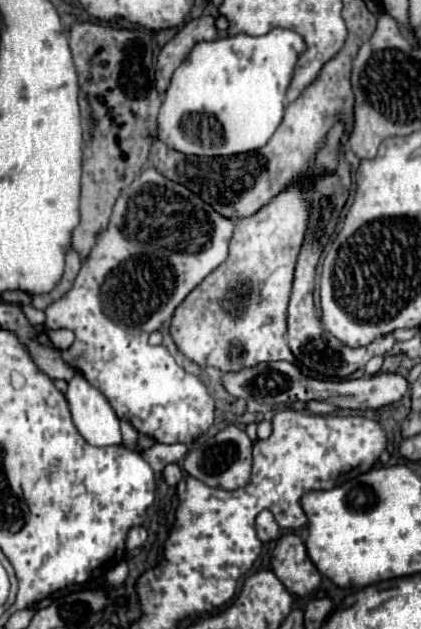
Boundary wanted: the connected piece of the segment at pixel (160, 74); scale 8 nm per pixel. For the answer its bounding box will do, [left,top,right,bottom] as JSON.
[157,16,217,94]

